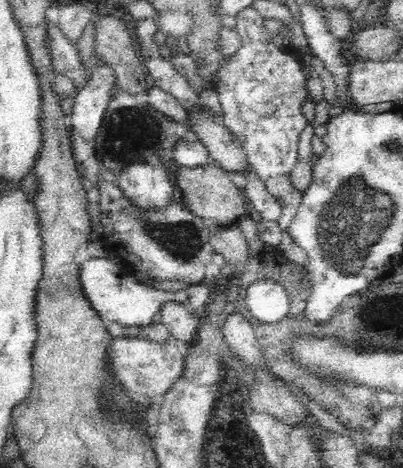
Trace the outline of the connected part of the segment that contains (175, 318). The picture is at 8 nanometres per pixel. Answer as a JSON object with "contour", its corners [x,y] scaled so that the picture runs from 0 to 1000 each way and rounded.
{"contour":[[[412,645],[400,656],[400,688],[439,724],[454,750],[486,744],[496,735],[496,688],[474,671],[467,654]]]}

